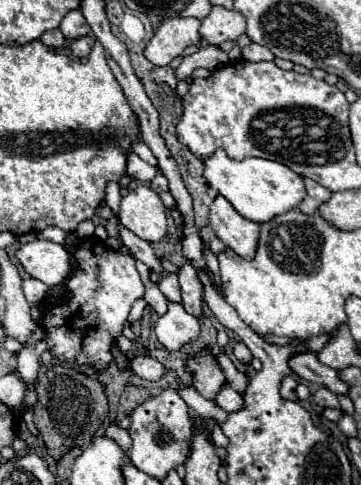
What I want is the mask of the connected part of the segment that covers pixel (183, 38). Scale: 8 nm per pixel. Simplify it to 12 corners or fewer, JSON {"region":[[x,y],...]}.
{"region":[[169,17],[147,43],[153,65],[201,45],[195,17]]}

